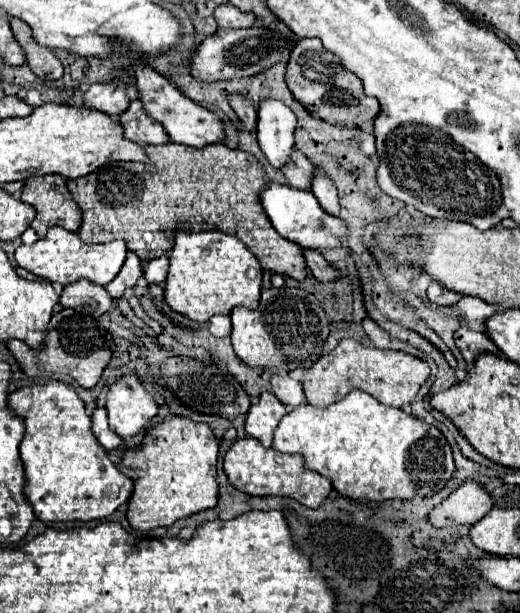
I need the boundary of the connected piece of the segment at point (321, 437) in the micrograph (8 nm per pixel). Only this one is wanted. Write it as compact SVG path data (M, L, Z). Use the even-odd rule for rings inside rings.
M352 390L342 400L326 408L316 408L308 402L300 404L300 408L294 408L280 420L274 432L272 446L278 452L302 454L310 470L332 480L332 486L342 496L348 496L352 500L384 502L392 498L410 500L414 496L430 496L444 488L444 482L448 482L456 470L452 448L438 428L412 414L402 412L400 408L380 404L372 394L364 390Z

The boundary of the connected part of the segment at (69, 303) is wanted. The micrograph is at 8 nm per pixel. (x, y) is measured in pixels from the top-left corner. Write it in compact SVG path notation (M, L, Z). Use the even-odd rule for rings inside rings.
M78 280L74 284L68 284L62 290L60 302L64 308L82 310L82 314L100 318L104 312L110 310L114 304L114 298L108 296L106 288L100 284L92 284L90 280Z

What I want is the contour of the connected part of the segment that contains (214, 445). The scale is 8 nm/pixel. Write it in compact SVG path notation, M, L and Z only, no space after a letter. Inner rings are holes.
M172 416L148 428L144 442L136 450L126 450L122 462L118 464L120 472L134 480L134 492L128 502L128 522L140 532L148 532L158 526L172 526L176 520L190 514L214 508L218 502L218 480L216 480L216 462L218 462L220 440L214 436L212 428L204 422L194 422L186 416Z

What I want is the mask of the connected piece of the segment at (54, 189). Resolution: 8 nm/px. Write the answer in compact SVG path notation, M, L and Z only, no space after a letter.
M46 174L28 178L20 200L36 208L36 218L32 228L40 238L46 236L50 226L64 226L72 232L78 230L82 212L72 200L72 194L66 188L66 180L60 174Z

